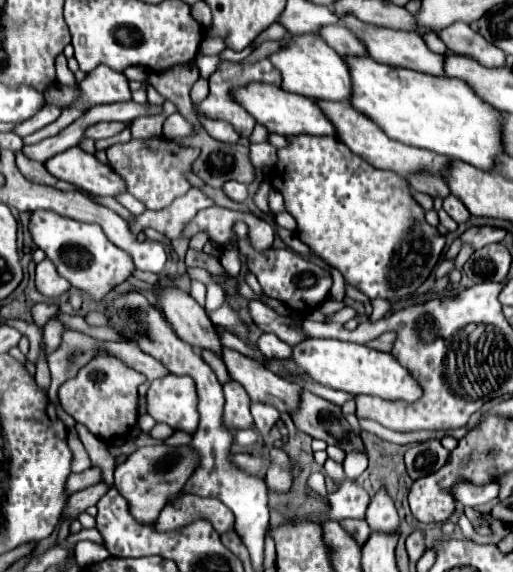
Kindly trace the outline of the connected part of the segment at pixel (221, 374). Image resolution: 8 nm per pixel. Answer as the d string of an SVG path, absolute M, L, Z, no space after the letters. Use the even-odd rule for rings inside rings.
M202 349L202 357L204 357L204 361L216 371L216 375L218 375L218 379L222 381L222 383L226 383L226 381L230 381L230 375L228 375L228 371L226 371L226 367L224 367L224 363L222 363L222 359L214 353L214 351L208 351L208 349Z

